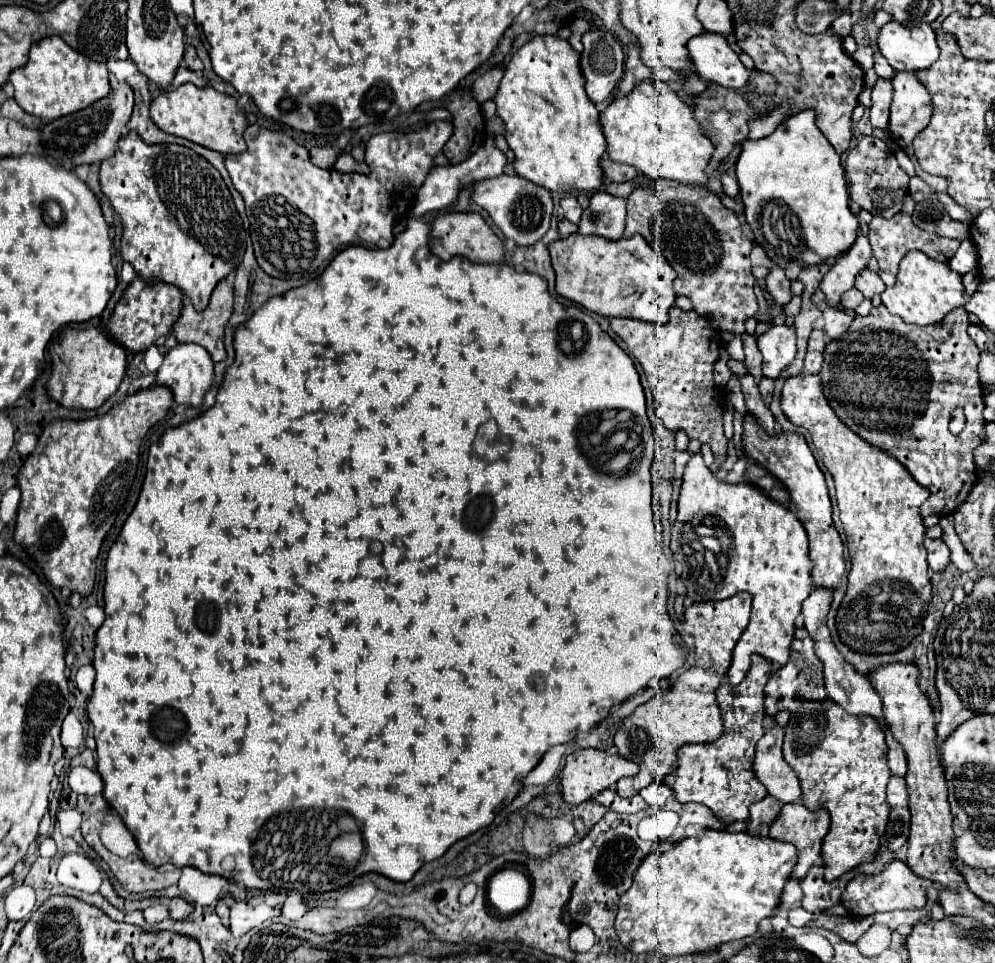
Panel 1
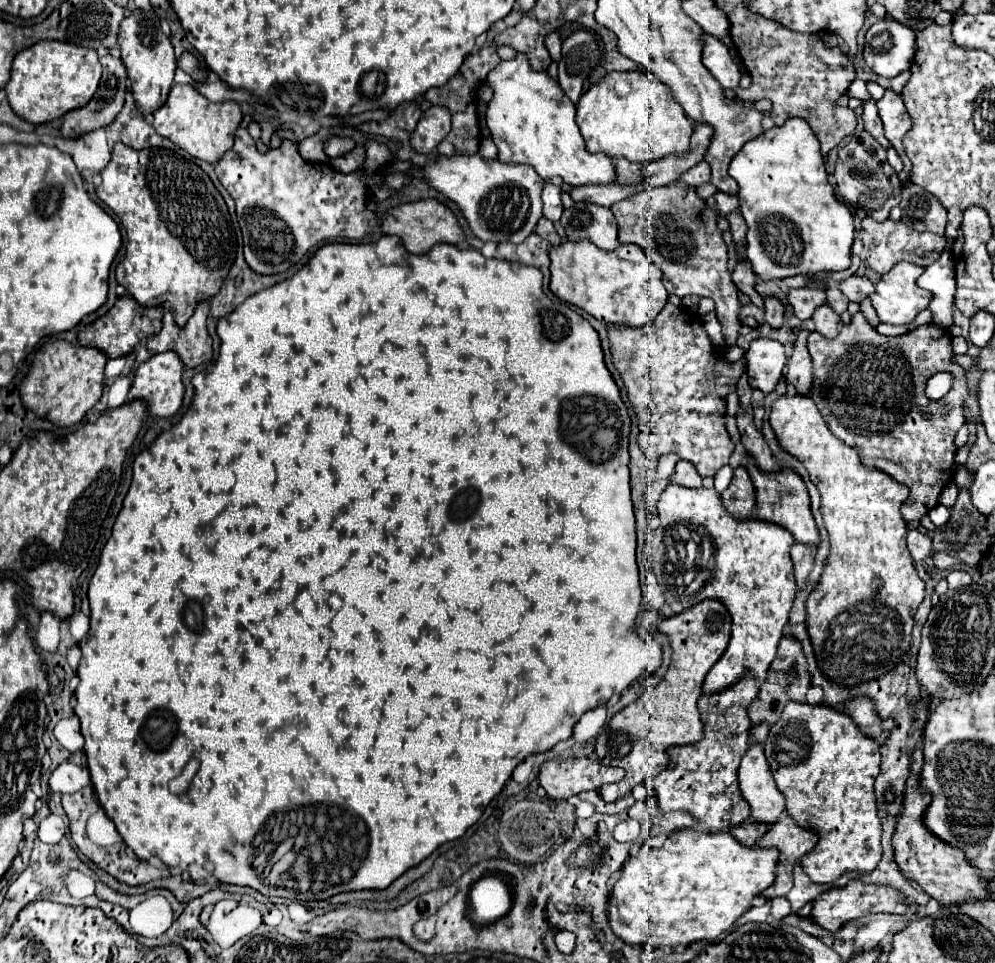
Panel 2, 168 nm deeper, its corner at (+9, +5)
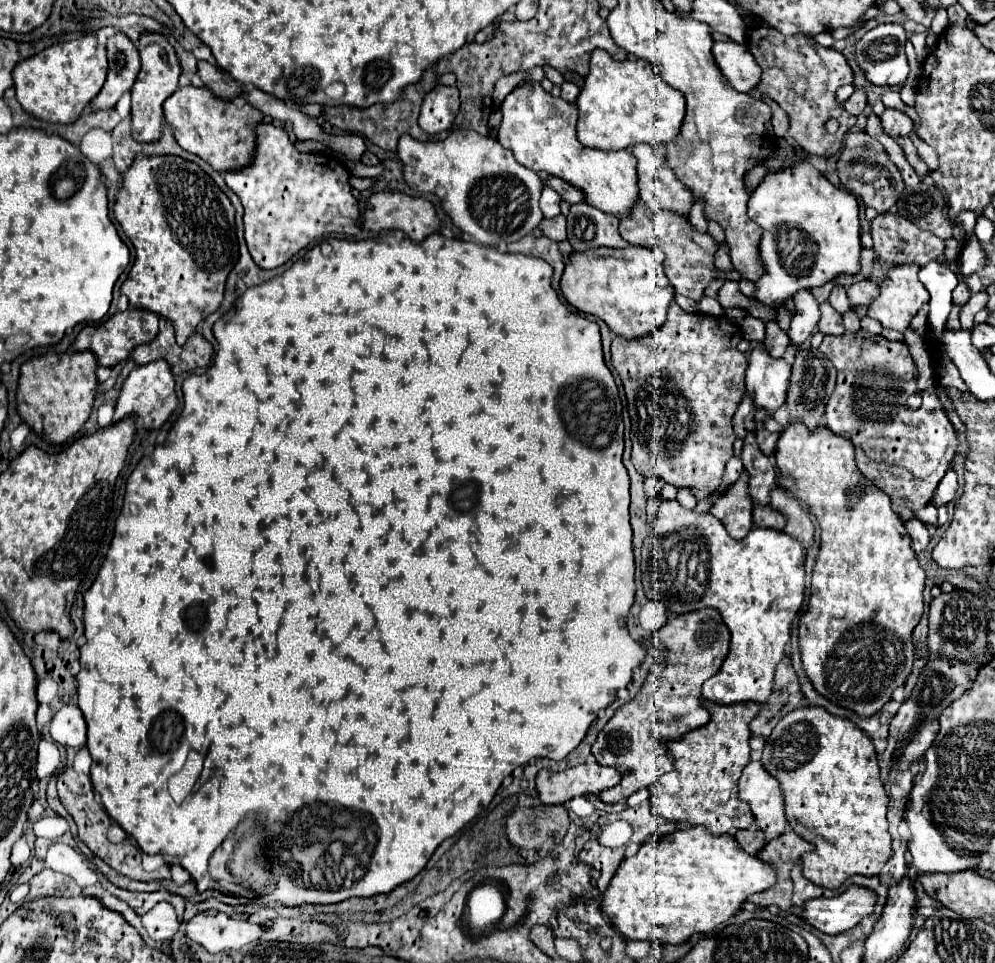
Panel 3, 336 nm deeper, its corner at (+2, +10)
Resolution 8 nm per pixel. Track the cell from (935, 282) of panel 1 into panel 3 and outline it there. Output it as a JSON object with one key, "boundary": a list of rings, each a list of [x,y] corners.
{"boundary":[[[904,263],[904,265],[894,265],[884,281],[880,283],[880,297],[872,301],[870,309],[868,309],[868,315],[872,319],[878,319],[884,327],[888,329],[896,329],[896,331],[902,331],[910,325],[912,317],[920,311],[922,305],[926,305],[930,301],[930,293],[926,291],[926,287],[920,283],[918,279],[918,271],[920,271],[920,265],[914,265],[914,263]]]}

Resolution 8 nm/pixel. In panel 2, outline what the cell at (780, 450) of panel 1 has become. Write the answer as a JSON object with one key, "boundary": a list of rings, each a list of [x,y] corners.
{"boundary":[[[749,458],[747,470],[749,470],[749,476],[751,476],[751,480],[755,484],[755,492],[757,492],[757,512],[755,512],[755,518],[763,520],[763,522],[779,524],[785,530],[789,530],[791,536],[797,542],[803,542],[803,544],[809,544],[811,548],[817,548],[819,532],[817,532],[813,514],[811,514],[811,508],[809,508],[809,494],[807,494],[807,488],[803,484],[801,476],[797,476],[791,470],[775,472],[775,474],[761,474],[751,458]]]}

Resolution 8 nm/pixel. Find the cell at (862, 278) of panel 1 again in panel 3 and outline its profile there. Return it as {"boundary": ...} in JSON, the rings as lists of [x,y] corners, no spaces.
{"boundary":[[[864,279],[864,281],[848,287],[848,297],[854,307],[858,307],[858,305],[868,307],[878,297],[878,293],[880,293],[880,287],[870,279]]]}

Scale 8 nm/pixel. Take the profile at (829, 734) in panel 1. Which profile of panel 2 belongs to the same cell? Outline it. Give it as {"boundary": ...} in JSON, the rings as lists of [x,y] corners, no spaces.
{"boundary":[[[789,702],[779,718],[779,722],[775,726],[769,728],[769,736],[763,744],[763,750],[765,750],[765,758],[769,762],[769,770],[777,782],[777,788],[783,792],[785,796],[785,802],[787,802],[787,812],[789,816],[797,822],[797,826],[803,826],[807,830],[813,830],[819,840],[817,840],[817,846],[813,848],[813,852],[805,854],[801,858],[801,866],[805,870],[805,874],[813,880],[813,882],[819,882],[819,884],[833,884],[841,874],[849,872],[849,870],[855,870],[855,872],[871,872],[875,870],[875,866],[879,864],[881,860],[881,822],[879,822],[879,816],[877,816],[877,806],[875,806],[875,792],[873,792],[873,782],[879,774],[879,744],[869,740],[867,736],[863,736],[857,728],[857,724],[847,716],[847,714],[841,714],[829,706],[823,706],[823,704],[817,704],[817,706],[811,706],[811,704],[799,704],[799,702]]]}

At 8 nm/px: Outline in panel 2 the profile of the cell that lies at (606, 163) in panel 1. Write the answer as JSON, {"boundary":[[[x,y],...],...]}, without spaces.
{"boundary":[[[615,158],[613,164],[617,168],[617,182],[619,184],[623,184],[623,186],[635,186],[635,184],[639,184],[643,180],[643,174],[641,174],[643,164],[629,162],[627,158]]]}

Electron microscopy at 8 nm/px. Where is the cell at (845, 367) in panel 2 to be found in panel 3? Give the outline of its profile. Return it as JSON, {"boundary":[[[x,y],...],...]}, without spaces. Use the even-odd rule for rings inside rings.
{"boundary":[[[860,329],[856,333],[846,331],[840,337],[824,335],[820,351],[832,361],[832,365],[838,371],[836,389],[828,399],[824,413],[828,429],[854,443],[856,463],[860,471],[874,483],[878,483],[878,487],[890,495],[896,507],[906,507],[910,511],[924,509],[930,503],[940,479],[950,469],[958,445],[956,429],[940,403],[938,387],[930,387],[924,391],[918,389],[918,369],[904,341],[888,341],[882,335],[870,335],[864,329]],[[914,393],[918,393],[924,399],[920,409],[910,409],[906,405],[906,399]]]}

